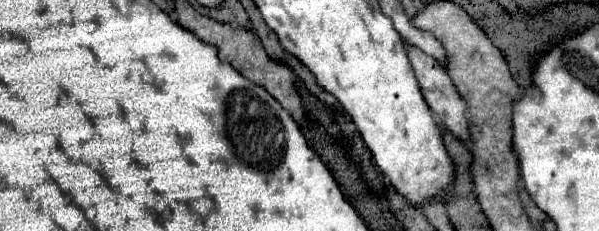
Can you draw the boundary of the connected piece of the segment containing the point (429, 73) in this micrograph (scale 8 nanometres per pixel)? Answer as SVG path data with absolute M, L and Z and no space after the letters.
M406 44L406 54L408 54L408 60L412 64L412 70L414 70L414 76L420 84L420 92L426 100L426 104L430 106L430 110L436 114L438 122L448 128L456 138L460 140L468 140L468 120L464 116L464 110L466 110L466 102L462 102L460 94L454 90L454 84L450 80L450 76L446 74L444 66L440 62L436 62L436 58L428 56L426 52L422 52L420 48L416 46L410 46Z

